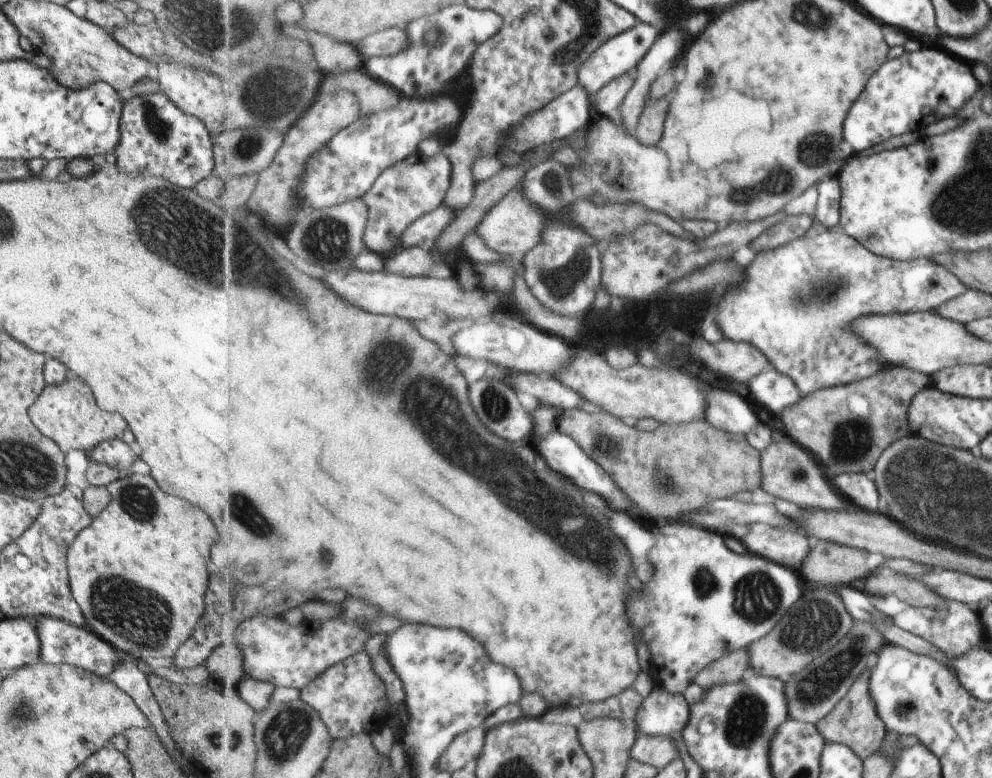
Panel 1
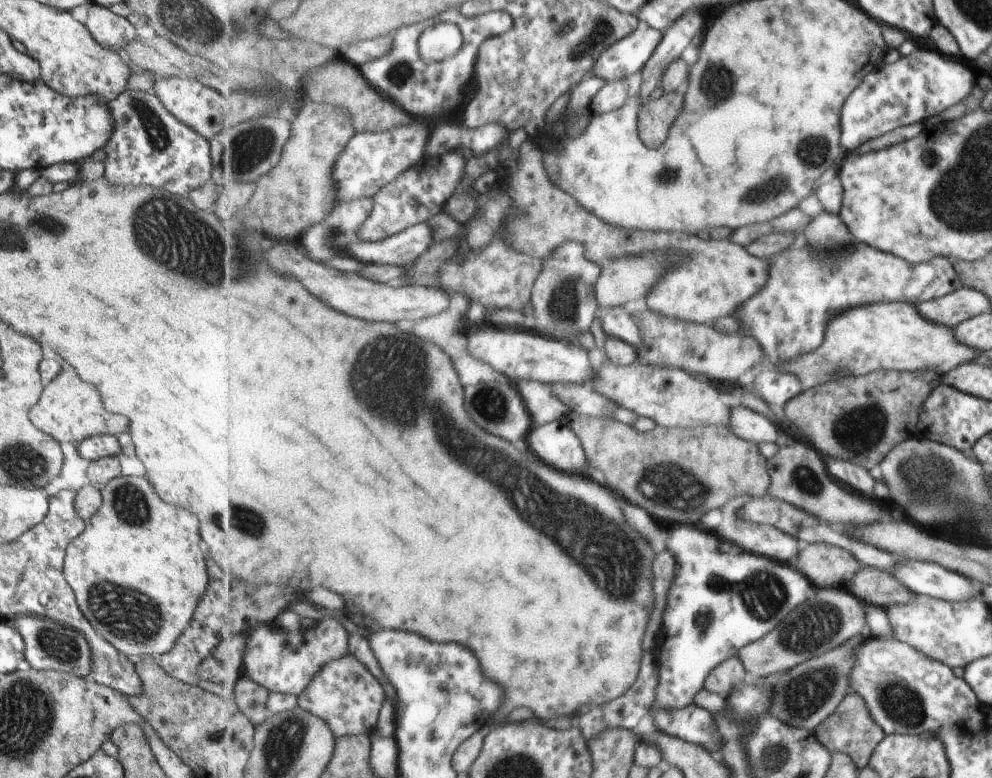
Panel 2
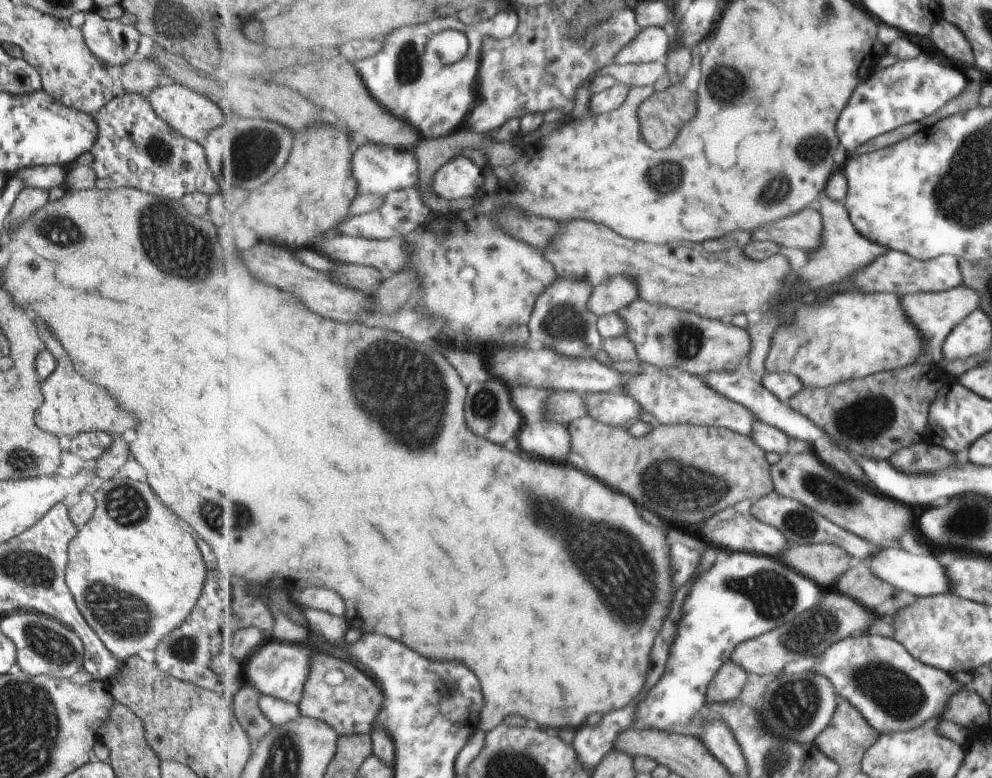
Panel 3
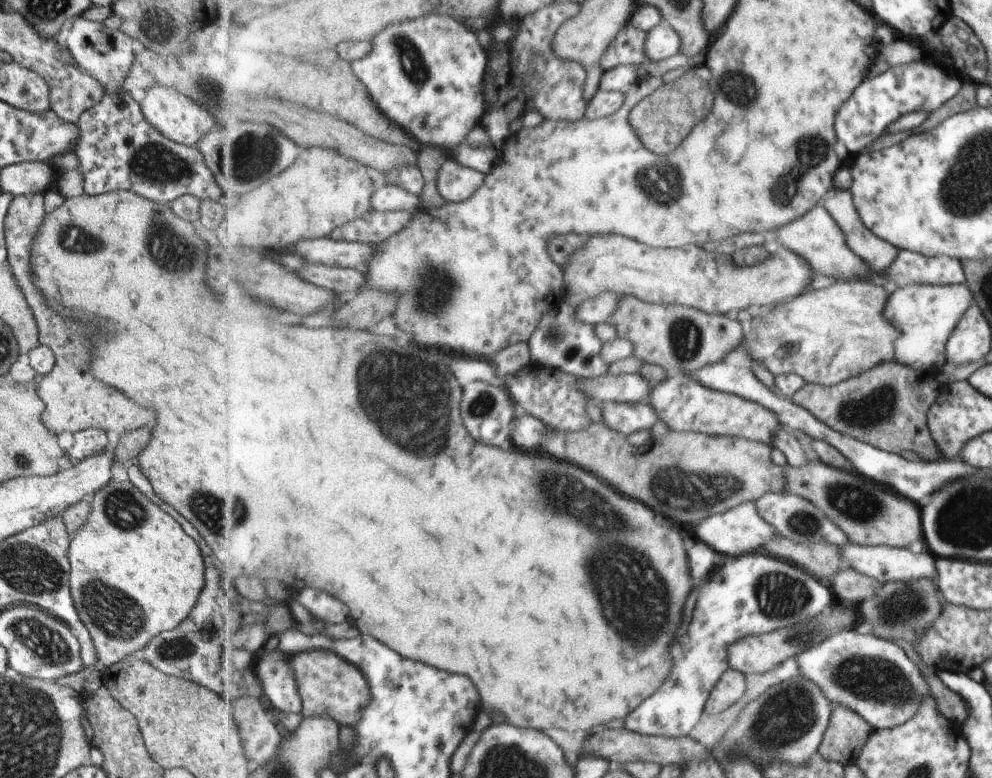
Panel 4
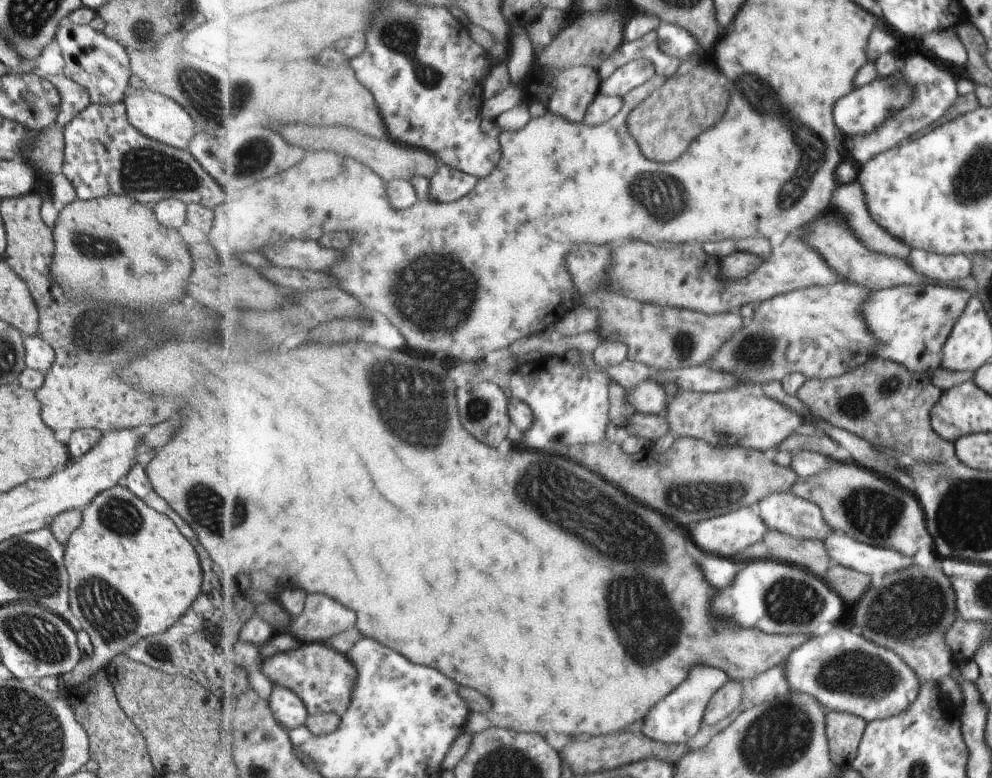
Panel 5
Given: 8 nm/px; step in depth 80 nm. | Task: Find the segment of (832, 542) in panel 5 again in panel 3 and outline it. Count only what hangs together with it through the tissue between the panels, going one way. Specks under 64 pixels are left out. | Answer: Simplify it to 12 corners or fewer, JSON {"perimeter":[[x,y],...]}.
{"perimeter":[[897,546],[868,559],[875,576],[918,597],[949,594],[942,564]]}

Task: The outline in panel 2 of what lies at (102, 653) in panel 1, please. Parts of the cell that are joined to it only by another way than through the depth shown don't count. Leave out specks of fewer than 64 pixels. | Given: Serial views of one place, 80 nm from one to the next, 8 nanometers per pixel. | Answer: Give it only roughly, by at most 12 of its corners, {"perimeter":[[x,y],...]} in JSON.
{"perimeter":[[45,617],[9,622],[29,667],[90,673],[87,641]]}

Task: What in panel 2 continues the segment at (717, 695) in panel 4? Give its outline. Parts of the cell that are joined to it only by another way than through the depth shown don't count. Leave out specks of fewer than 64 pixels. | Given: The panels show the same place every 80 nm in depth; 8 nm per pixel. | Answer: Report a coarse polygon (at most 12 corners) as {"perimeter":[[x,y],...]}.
{"perimeter":[[737,654],[718,664],[704,688],[726,697],[747,676]]}

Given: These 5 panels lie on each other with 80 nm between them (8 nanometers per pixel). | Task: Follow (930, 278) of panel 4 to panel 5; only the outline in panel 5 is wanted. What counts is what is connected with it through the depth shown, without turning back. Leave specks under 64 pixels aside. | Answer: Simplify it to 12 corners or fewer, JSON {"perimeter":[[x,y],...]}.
{"perimeter":[[911,249],[905,259],[939,282],[966,282],[973,272],[965,254]]}

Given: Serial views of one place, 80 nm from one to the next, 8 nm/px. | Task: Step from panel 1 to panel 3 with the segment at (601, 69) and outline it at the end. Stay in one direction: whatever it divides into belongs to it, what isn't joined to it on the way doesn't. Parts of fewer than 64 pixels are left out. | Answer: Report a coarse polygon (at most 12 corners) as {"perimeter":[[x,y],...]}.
{"perimeter":[[642,27],[613,63],[645,64],[671,52],[670,29]]}

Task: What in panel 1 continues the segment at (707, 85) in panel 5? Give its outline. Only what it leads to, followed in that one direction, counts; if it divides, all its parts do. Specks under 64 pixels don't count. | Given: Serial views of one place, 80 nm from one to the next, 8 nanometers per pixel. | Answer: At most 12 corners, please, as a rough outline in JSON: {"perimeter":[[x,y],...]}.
{"perimeter":[[661,98],[646,106],[636,129],[641,143],[660,141],[671,110]]}

